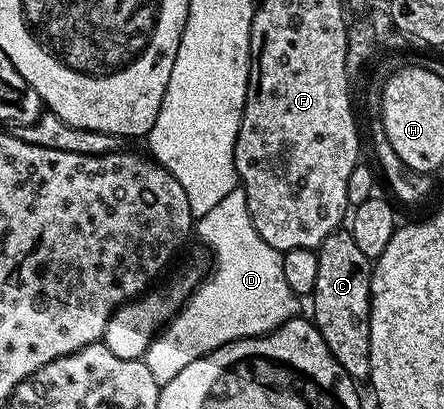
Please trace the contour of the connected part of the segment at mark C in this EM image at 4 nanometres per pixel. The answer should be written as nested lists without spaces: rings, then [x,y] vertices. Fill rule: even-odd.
[[[347,229],[336,230],[316,250],[318,280],[314,283],[311,321],[315,322],[326,348],[353,380],[370,375],[370,312],[372,311],[373,263],[354,244]]]

